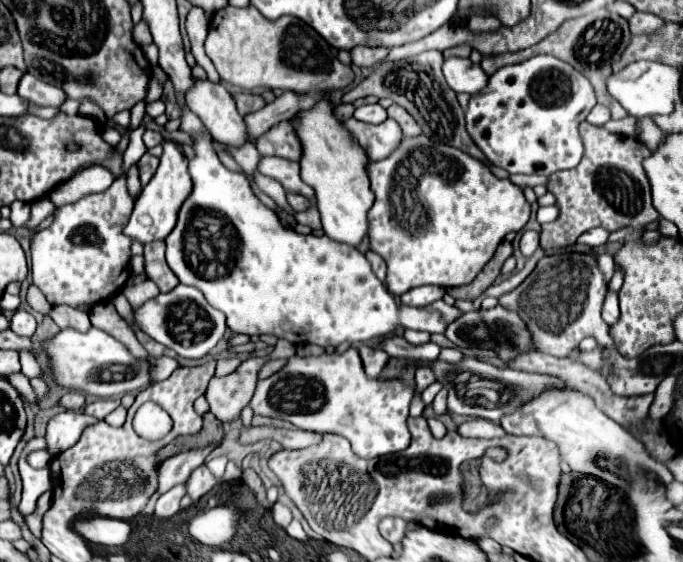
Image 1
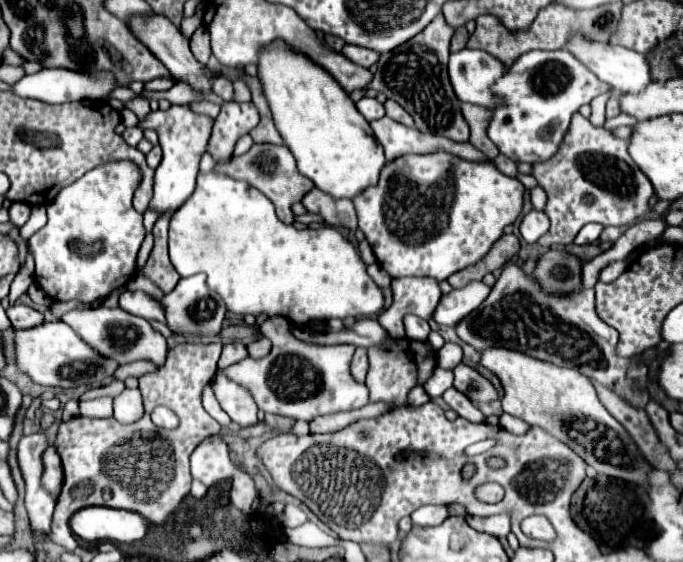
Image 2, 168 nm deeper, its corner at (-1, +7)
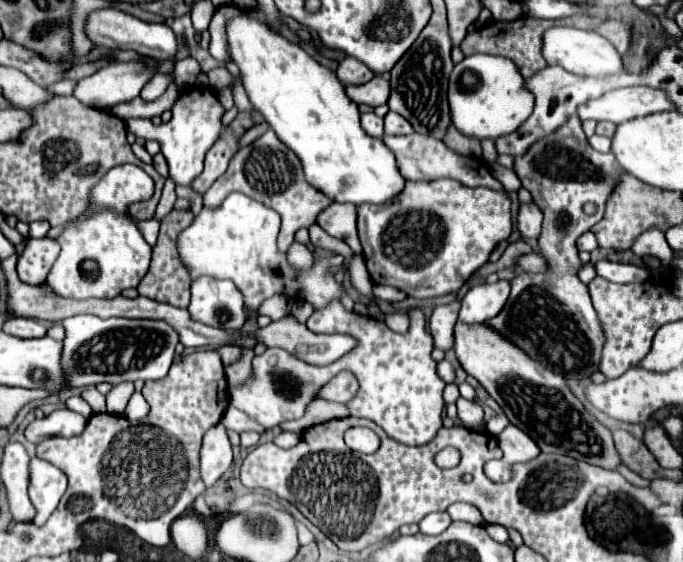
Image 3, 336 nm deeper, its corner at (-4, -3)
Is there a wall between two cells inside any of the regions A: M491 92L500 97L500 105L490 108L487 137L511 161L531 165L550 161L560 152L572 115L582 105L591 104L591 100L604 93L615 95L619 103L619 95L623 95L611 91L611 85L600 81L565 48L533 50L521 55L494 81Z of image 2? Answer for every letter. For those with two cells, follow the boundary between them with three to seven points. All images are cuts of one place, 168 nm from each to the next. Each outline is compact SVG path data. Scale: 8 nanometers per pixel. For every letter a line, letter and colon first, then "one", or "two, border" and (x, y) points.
A: one

